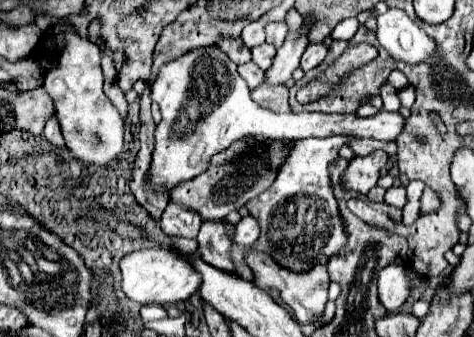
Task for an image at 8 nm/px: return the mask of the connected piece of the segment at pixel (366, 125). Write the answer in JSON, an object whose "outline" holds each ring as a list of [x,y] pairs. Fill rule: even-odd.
{"outline":[[[215,46],[191,50],[191,52],[183,54],[181,58],[161,66],[159,76],[153,82],[151,98],[153,98],[153,102],[157,102],[161,106],[161,116],[163,118],[157,124],[157,130],[155,130],[155,150],[153,150],[153,160],[151,160],[147,176],[149,176],[149,184],[153,186],[153,190],[167,192],[167,194],[171,194],[171,190],[175,186],[179,186],[181,182],[187,182],[187,180],[203,174],[209,168],[211,156],[227,150],[233,142],[237,142],[245,136],[279,138],[279,140],[303,140],[303,138],[311,138],[311,136],[327,138],[327,136],[335,136],[335,134],[353,134],[357,138],[393,140],[403,132],[403,126],[405,126],[405,118],[399,112],[387,112],[387,110],[381,110],[379,114],[375,114],[371,118],[357,118],[353,114],[323,114],[323,112],[275,114],[267,108],[261,108],[259,104],[255,104],[251,100],[247,82],[237,72],[237,64],[231,62],[221,50],[215,50]],[[219,80],[225,80],[225,96],[223,96],[223,90],[221,90],[221,96],[217,96],[215,90],[211,88],[213,82],[219,82]]]}

